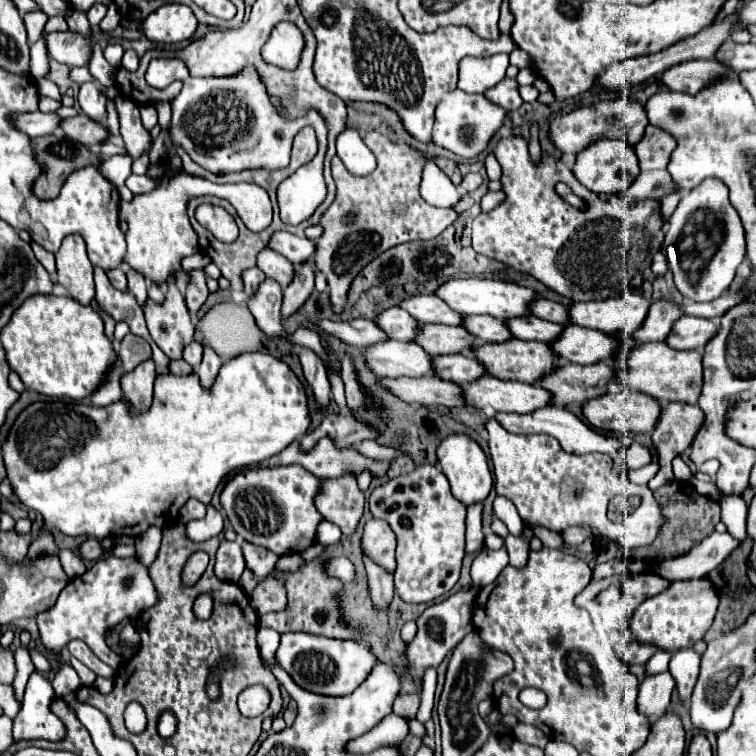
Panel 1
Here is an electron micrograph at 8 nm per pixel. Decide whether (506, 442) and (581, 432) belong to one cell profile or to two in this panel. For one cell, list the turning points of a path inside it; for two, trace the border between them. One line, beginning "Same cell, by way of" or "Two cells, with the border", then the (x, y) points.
Two cells, with the border (491, 418), (499, 422), (511, 433), (551, 435), (567, 453), (577, 455), (604, 453), (614, 456)

